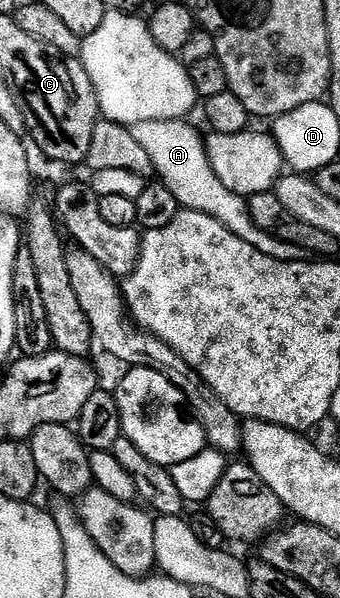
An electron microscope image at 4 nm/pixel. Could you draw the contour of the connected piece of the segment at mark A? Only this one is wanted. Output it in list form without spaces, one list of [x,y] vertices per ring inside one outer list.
[[[150,122],[130,128],[132,137],[143,146],[148,157],[152,157],[154,170],[162,177],[165,188],[177,197],[179,204],[185,210],[200,211],[236,233],[241,240],[246,241],[265,256],[288,264],[309,262],[312,257],[307,247],[290,244],[277,239],[272,234],[258,228],[250,214],[249,204],[241,195],[233,192],[222,183],[212,169],[210,155],[206,151],[205,140],[199,133],[186,126],[185,122]]]

